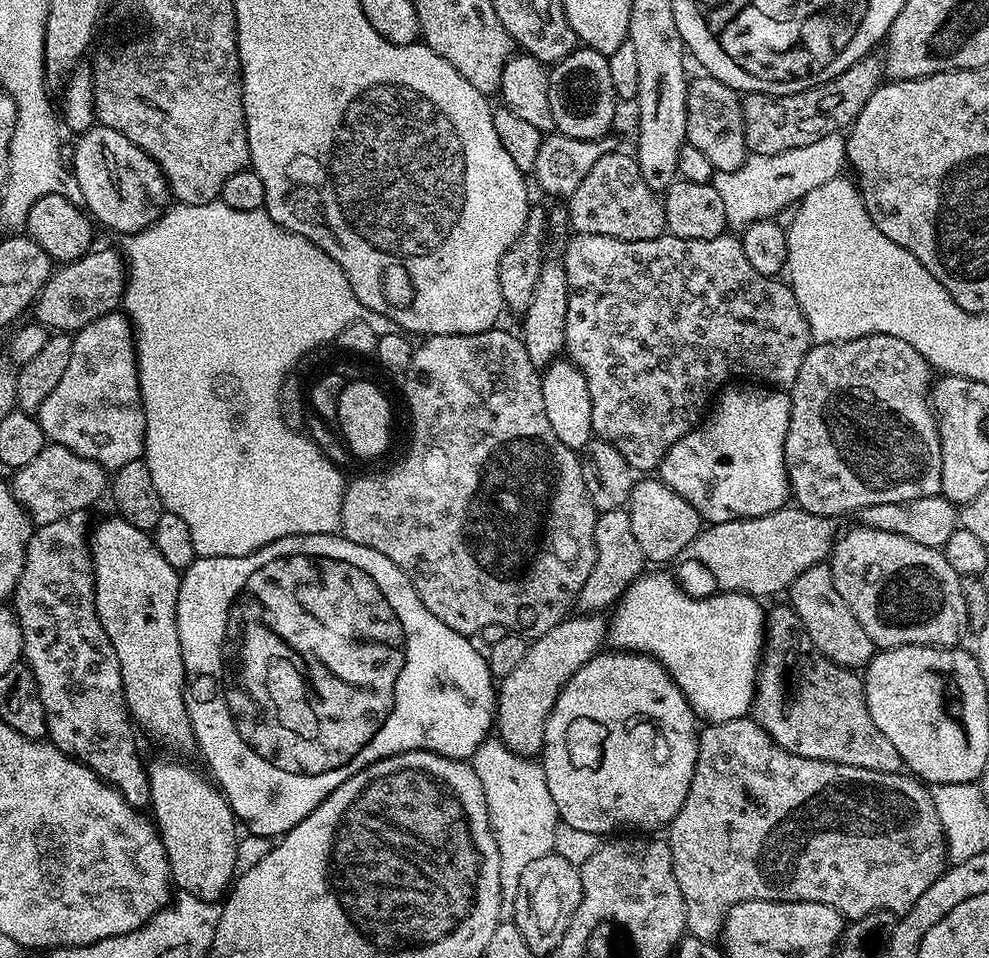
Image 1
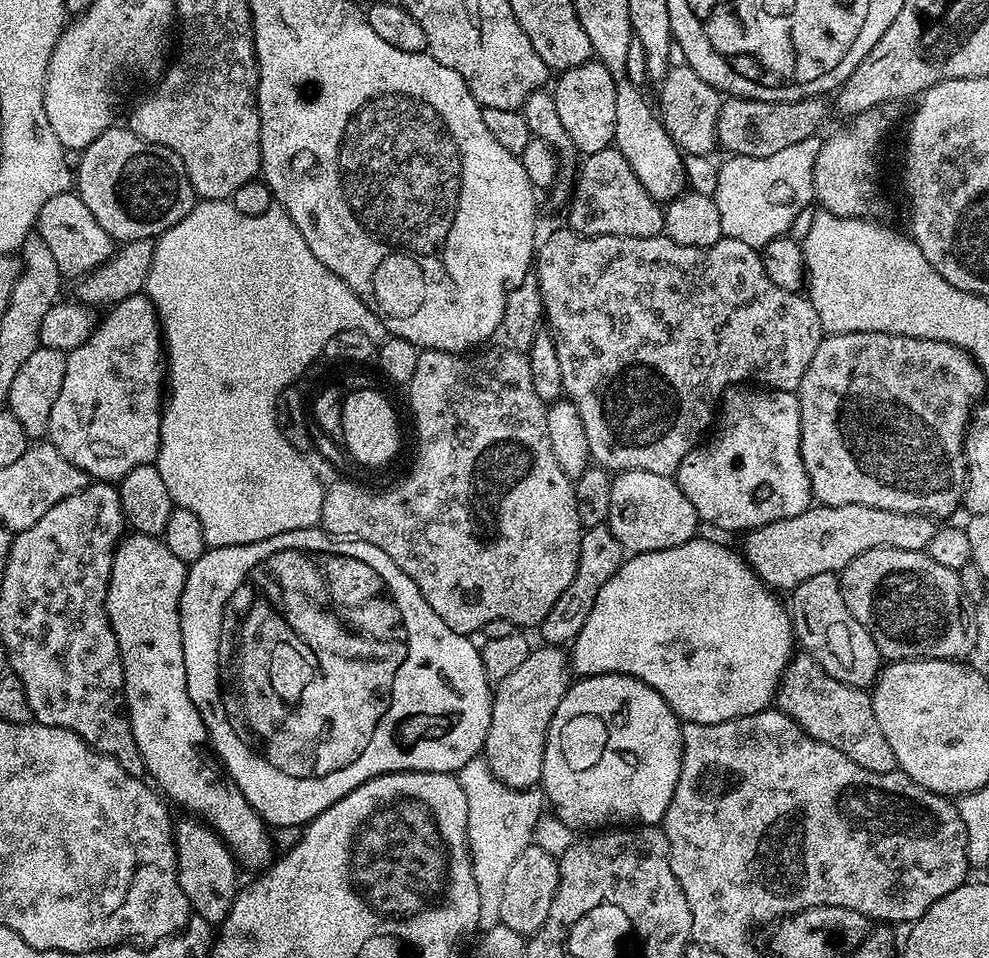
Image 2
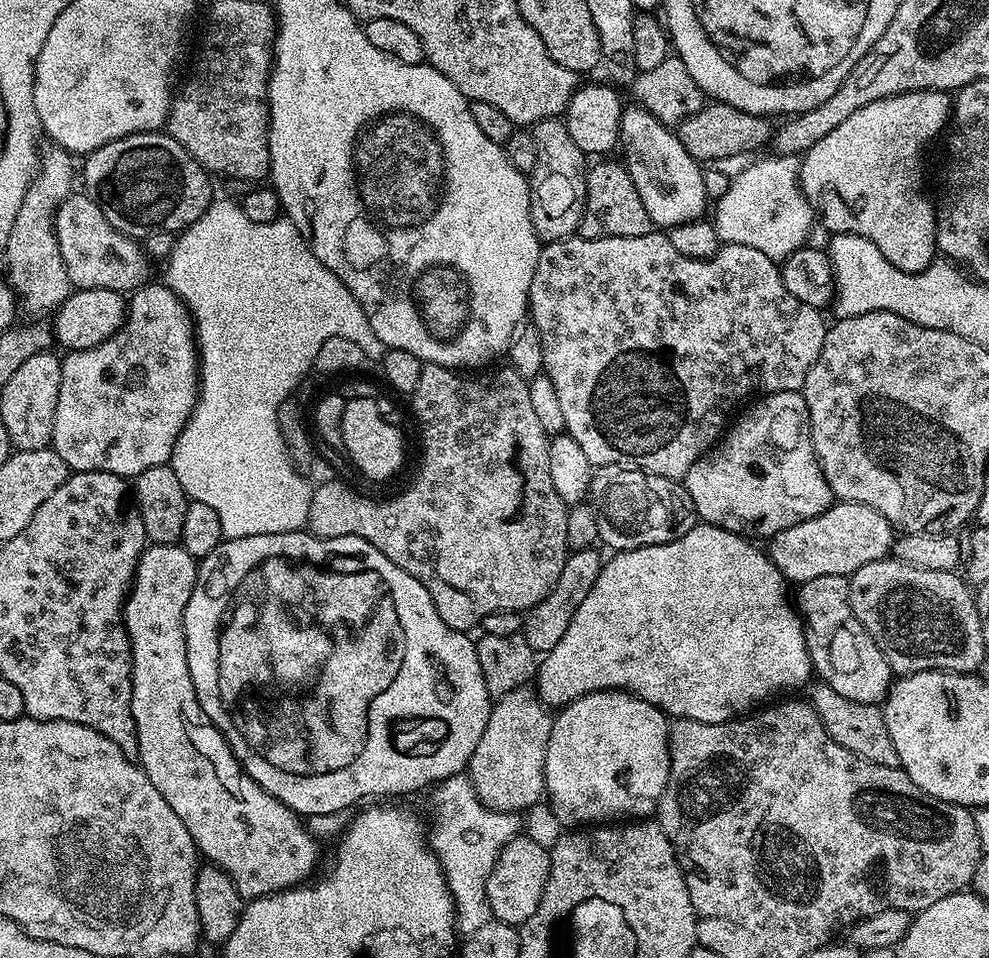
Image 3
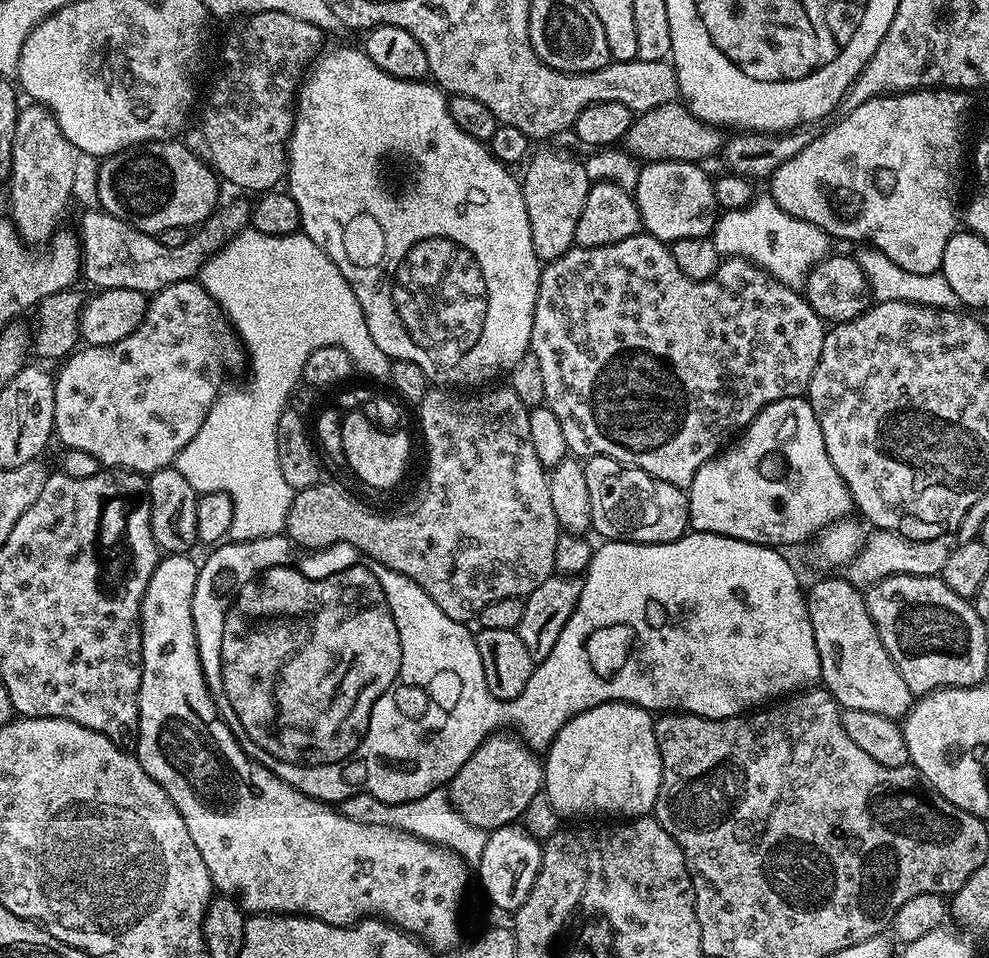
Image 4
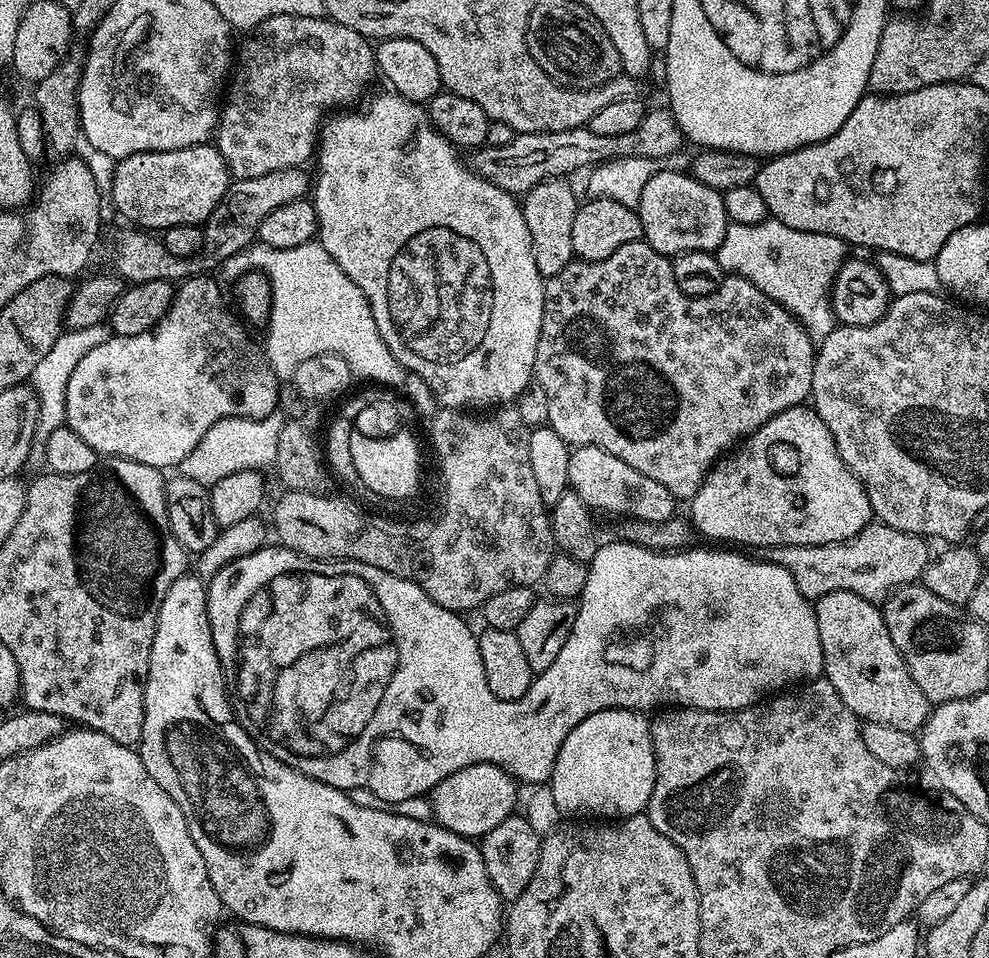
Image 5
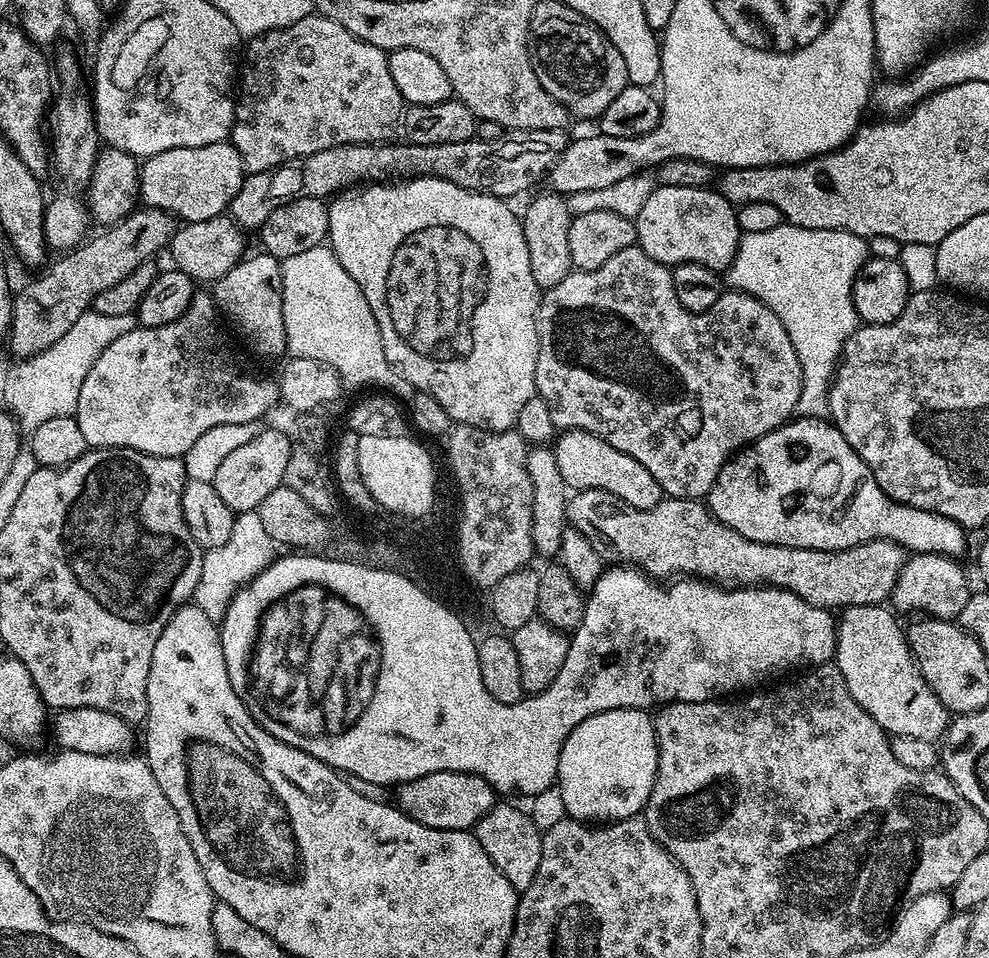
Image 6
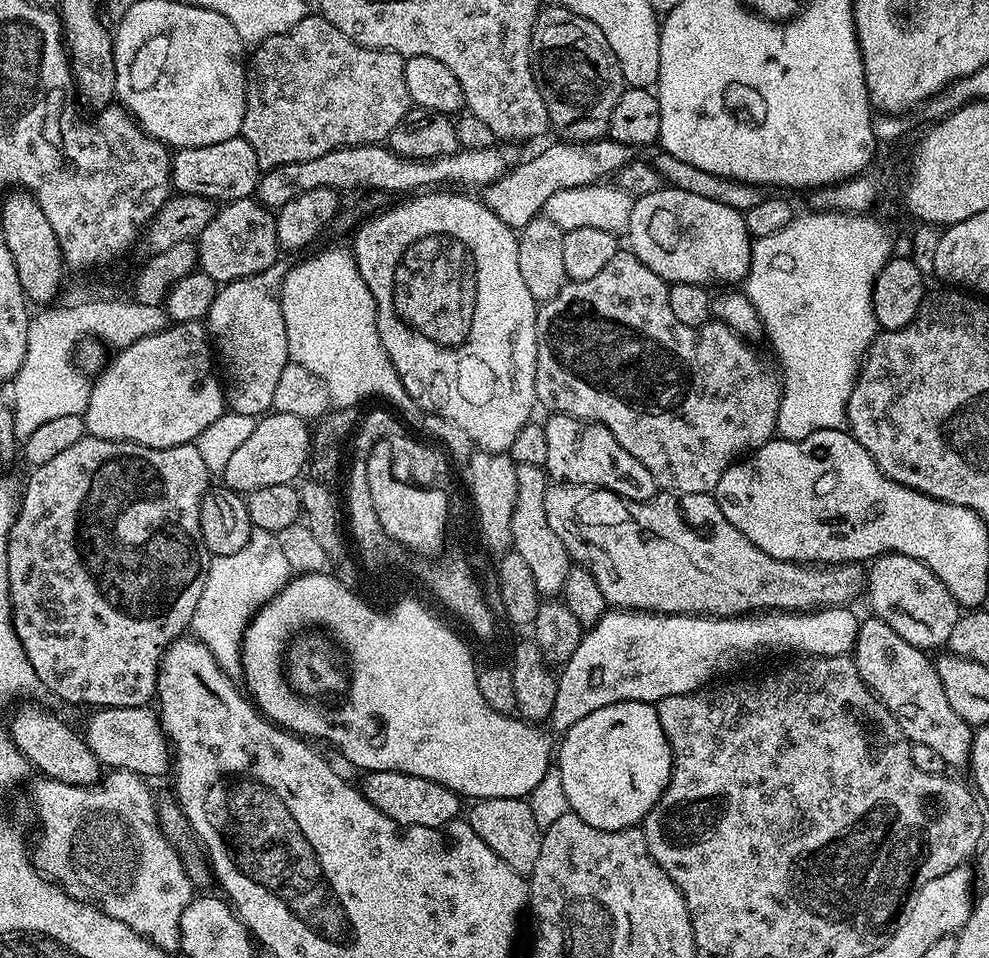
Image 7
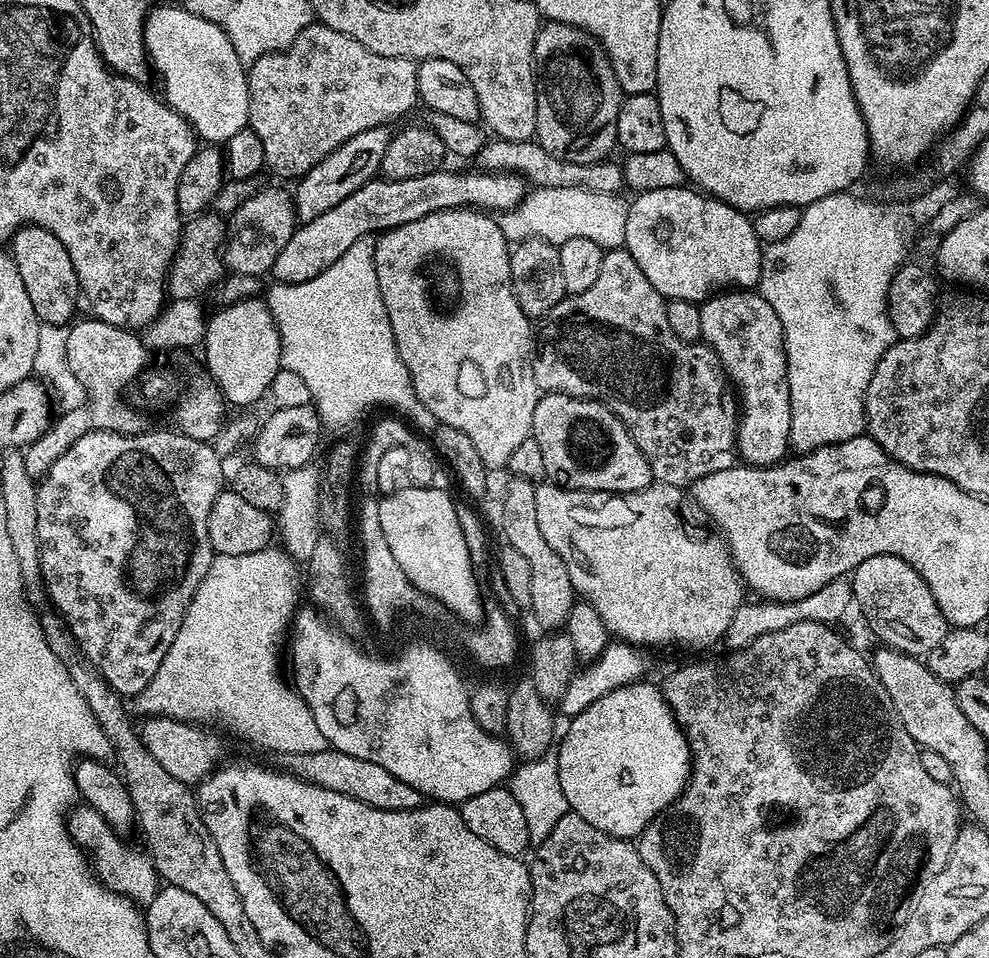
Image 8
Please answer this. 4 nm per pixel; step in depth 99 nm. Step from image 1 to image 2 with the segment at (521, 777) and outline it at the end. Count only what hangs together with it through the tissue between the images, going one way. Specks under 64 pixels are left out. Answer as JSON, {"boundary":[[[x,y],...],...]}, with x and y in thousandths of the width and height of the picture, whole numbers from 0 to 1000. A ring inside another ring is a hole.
{"boundary":[[[482,791],[477,793],[477,831],[471,831],[471,837],[477,838],[477,847],[473,849],[473,888],[477,890],[479,916],[483,921],[483,966],[492,971],[507,965],[506,951],[512,912],[516,904],[520,904],[520,896],[524,896],[524,891],[528,891],[528,887],[538,881],[540,864],[544,862],[544,854],[552,843],[552,832],[549,826],[542,823],[512,820],[497,807],[492,793]]]}

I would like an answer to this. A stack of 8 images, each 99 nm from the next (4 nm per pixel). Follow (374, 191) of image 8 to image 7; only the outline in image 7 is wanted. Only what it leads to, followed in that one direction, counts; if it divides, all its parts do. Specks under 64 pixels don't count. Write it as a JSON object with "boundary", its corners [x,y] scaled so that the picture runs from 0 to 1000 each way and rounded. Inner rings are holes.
{"boundary":[[[615,144],[598,146],[592,150],[562,149],[566,150],[558,150],[555,154],[548,156],[543,163],[538,163],[527,171],[519,170],[508,186],[488,197],[489,214],[499,223],[504,223],[504,228],[508,228],[512,236],[520,240],[530,238],[532,232],[549,222],[552,211],[564,198],[614,189],[622,185],[624,177],[636,169],[635,151],[620,149]]]}

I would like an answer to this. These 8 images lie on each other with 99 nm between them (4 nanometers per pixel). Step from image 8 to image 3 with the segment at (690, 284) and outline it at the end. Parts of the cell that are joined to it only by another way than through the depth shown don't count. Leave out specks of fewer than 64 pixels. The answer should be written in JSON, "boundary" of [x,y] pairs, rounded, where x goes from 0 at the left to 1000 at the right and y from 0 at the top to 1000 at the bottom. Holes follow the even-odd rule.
{"boundary":[[[632,112],[627,124],[626,153],[631,154],[629,167],[637,186],[641,186],[641,194],[645,194],[645,207],[649,207],[649,215],[653,215],[653,223],[657,223],[664,239],[674,240],[699,230],[707,230],[713,224],[712,216],[717,216],[718,210],[714,203],[712,175],[709,168],[703,167],[694,157],[694,152],[690,152],[687,141],[676,130],[661,123],[661,119],[657,119],[652,113]]]}

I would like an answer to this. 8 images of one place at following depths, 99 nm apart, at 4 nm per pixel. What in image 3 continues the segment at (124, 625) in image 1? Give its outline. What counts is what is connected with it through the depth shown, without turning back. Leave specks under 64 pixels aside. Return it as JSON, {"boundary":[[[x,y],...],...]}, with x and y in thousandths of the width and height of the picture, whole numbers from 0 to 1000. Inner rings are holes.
{"boundary":[[[182,568],[147,571],[138,589],[138,601],[129,615],[129,624],[125,627],[123,646],[133,670],[133,744],[142,780],[140,796],[152,816],[156,816],[156,825],[168,833],[172,846],[176,846],[176,850],[184,854],[184,862],[192,866],[199,890],[230,910],[248,941],[259,939],[262,935],[304,924],[319,906],[325,882],[308,868],[308,857],[304,853],[269,829],[257,812],[248,808],[226,767],[202,742],[196,712],[192,708],[192,695],[188,691],[186,665],[186,638],[198,611],[199,592],[199,581],[193,580]]]}

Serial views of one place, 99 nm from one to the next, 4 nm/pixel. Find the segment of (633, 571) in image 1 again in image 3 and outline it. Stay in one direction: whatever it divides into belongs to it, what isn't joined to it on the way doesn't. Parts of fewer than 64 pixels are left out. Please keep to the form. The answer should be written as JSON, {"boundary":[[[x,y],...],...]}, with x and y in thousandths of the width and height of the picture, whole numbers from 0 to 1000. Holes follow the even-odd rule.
{"boundary":[[[602,571],[583,576],[575,575],[572,587],[568,591],[568,599],[564,599],[564,608],[560,608],[560,612],[552,620],[552,624],[548,624],[548,628],[534,636],[530,643],[528,662],[542,682],[557,683],[560,674],[568,670],[568,662],[572,662],[572,653],[576,653],[576,645],[580,645],[580,637],[584,637],[593,620],[597,620],[597,612],[605,608],[609,580],[606,580],[603,575]]]}

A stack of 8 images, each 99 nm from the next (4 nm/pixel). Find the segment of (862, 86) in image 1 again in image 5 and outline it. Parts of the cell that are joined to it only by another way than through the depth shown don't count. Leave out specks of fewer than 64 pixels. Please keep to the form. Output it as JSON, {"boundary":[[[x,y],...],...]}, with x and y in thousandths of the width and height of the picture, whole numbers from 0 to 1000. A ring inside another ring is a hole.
{"boundary":[[[656,112],[649,127],[641,136],[624,142],[601,140],[598,133],[592,132],[580,136],[563,138],[527,138],[519,141],[512,152],[490,152],[476,160],[475,174],[491,190],[504,194],[519,203],[535,200],[549,188],[577,185],[577,180],[589,181],[610,167],[620,167],[630,163],[645,165],[669,165],[674,167],[677,161],[689,158],[694,147],[678,113]]]}

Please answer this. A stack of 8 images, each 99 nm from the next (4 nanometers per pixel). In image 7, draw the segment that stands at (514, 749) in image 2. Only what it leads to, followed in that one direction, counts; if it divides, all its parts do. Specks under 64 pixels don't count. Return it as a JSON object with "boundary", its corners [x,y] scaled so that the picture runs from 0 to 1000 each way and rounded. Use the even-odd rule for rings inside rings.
{"boundary":[[[378,804],[368,806],[368,815],[362,818],[363,825],[390,854],[394,854],[406,864],[415,862],[435,862],[448,864],[455,857],[466,851],[466,832],[459,825],[447,820],[443,816],[435,816],[435,812],[423,812],[419,808],[406,808],[402,804]]]}

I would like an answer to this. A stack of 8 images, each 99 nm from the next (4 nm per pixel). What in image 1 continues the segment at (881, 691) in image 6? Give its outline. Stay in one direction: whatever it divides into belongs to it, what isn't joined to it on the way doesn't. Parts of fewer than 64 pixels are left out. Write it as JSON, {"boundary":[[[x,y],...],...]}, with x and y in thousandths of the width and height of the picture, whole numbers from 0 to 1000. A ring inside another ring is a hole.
{"boundary":[[[836,588],[811,595],[811,599],[803,603],[801,613],[796,615],[795,622],[798,622],[799,634],[807,641],[815,662],[819,662],[819,670],[823,670],[823,674],[835,687],[839,687],[839,691],[852,697],[870,699],[882,688],[884,673],[880,662],[872,658],[868,645],[863,645],[855,628],[851,628],[851,620],[847,620],[843,612],[843,599]]]}

